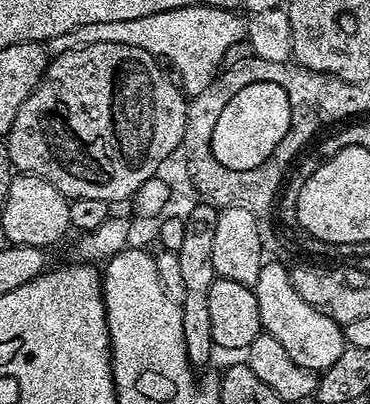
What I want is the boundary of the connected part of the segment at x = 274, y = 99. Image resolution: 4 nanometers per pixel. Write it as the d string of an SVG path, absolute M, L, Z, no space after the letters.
M256 82L255 84L247 84L247 88L239 88L239 92L235 92L235 96L231 96L231 100L227 100L223 112L218 113L215 130L209 141L209 147L215 160L231 169L251 169L262 166L275 152L275 148L281 146L283 136L287 136L287 128L291 124L293 109L289 93L284 86L274 82Z

